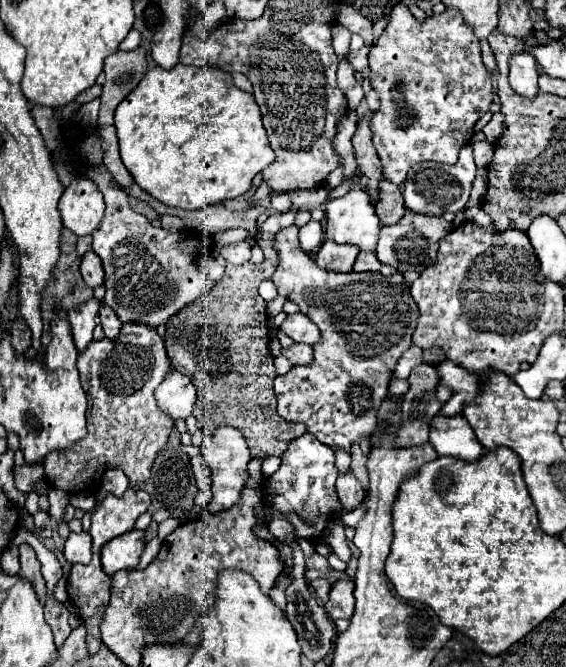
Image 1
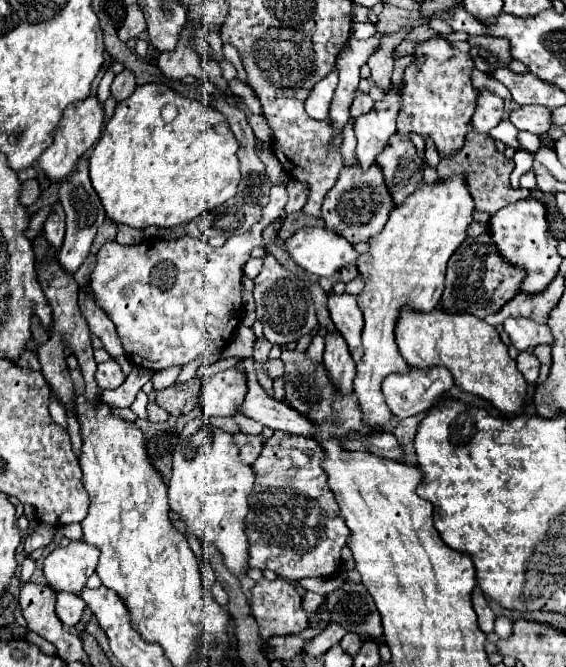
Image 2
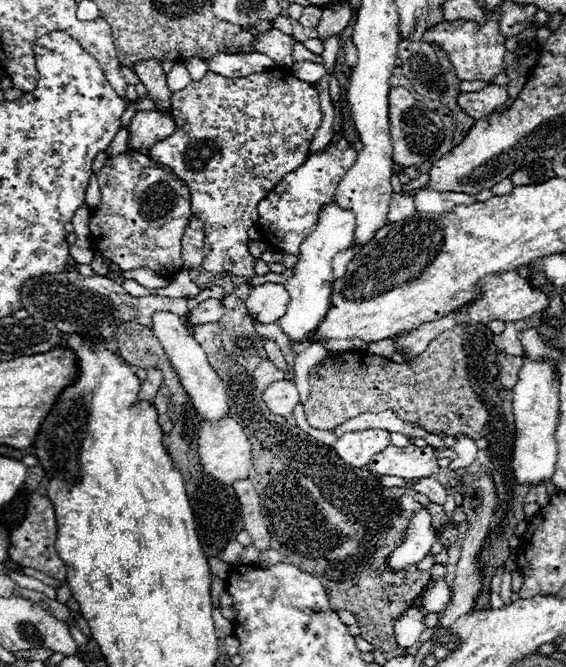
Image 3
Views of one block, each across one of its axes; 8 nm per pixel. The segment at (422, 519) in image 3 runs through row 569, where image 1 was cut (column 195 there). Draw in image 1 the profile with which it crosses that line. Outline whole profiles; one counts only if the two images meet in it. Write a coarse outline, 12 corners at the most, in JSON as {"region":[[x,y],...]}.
{"region":[[176,370],[156,392],[158,408],[172,420],[192,416],[198,396]]}

